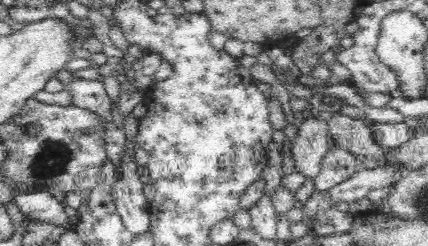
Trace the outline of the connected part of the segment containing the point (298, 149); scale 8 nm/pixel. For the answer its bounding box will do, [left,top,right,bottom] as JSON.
[291,112,331,179]

